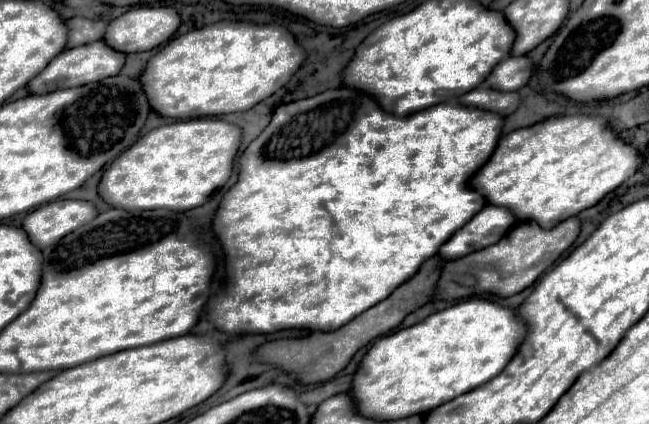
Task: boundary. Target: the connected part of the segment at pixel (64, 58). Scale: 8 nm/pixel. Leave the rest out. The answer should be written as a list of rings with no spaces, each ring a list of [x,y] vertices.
[[[96,40],[90,44],[82,44],[76,48],[70,48],[66,52],[62,52],[62,56],[56,56],[42,74],[38,74],[34,80],[30,80],[28,88],[30,92],[54,92],[58,88],[72,88],[78,84],[88,84],[90,80],[102,80],[106,76],[114,76],[122,70],[126,62],[126,54],[122,52],[114,52],[114,48],[110,48],[104,40]]]

